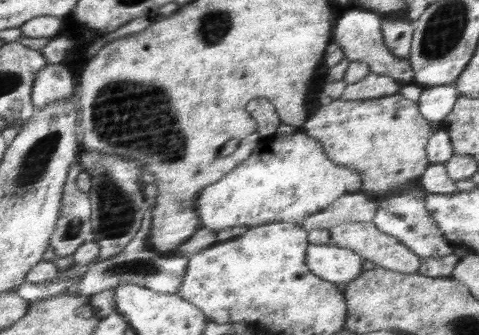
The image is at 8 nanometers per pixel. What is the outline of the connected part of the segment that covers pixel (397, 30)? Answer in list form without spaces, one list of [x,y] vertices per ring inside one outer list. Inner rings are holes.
[[[381,18],[381,35],[383,36],[383,43],[390,52],[402,58],[410,59],[411,42],[413,39],[413,26],[410,20],[402,18],[394,18],[394,20],[384,20]]]

